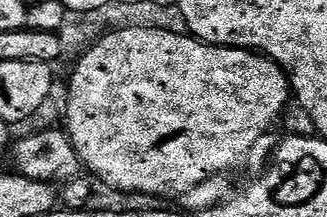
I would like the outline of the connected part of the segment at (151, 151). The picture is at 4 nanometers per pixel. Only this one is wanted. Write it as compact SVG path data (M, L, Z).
M145 26L108 31L101 40L91 45L75 64L78 65L75 66L70 80L68 79L68 98L82 98L88 104L88 110L92 110L92 116L86 120L86 124L80 124L82 128L90 130L90 146L75 146L74 149L82 159L85 171L91 176L97 176L119 194L139 192L142 196L182 196L185 192L192 191L209 176L228 171L281 118L282 111L289 106L290 100L292 104L290 77L270 57L249 48L220 48L216 44L195 40L189 34L181 36L178 32L169 32L166 28Z

